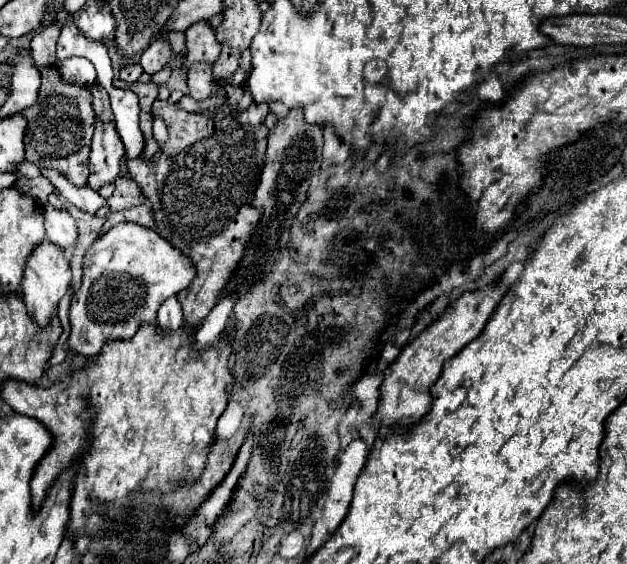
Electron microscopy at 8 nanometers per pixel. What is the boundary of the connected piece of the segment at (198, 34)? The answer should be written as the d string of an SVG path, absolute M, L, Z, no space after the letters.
M199 21L185 31L185 45L189 65L197 61L213 63L221 53L221 45L217 43L213 29L209 29L205 21Z

